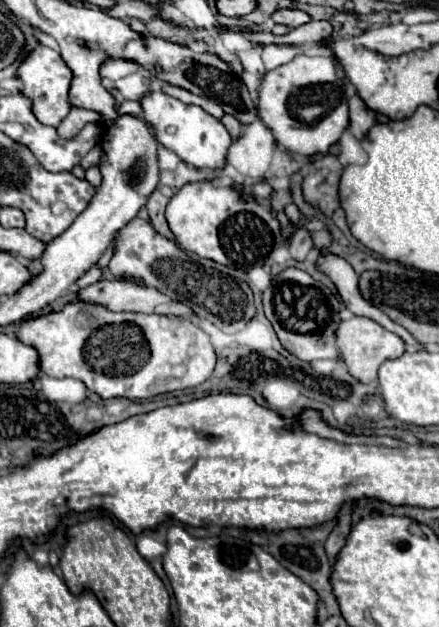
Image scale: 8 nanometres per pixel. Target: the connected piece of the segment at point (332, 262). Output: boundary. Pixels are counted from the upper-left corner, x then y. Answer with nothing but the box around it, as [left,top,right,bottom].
[317,254,423,350]

